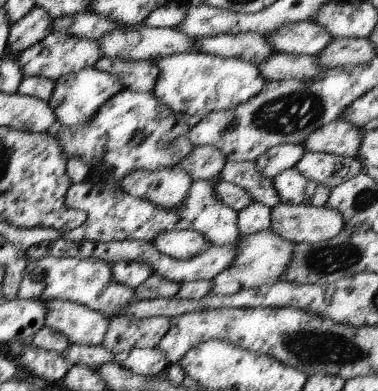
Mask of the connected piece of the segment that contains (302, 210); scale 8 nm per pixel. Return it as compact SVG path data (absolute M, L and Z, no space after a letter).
M280 202L271 208L270 219L270 231L295 245L324 243L344 229L340 214L326 206Z

